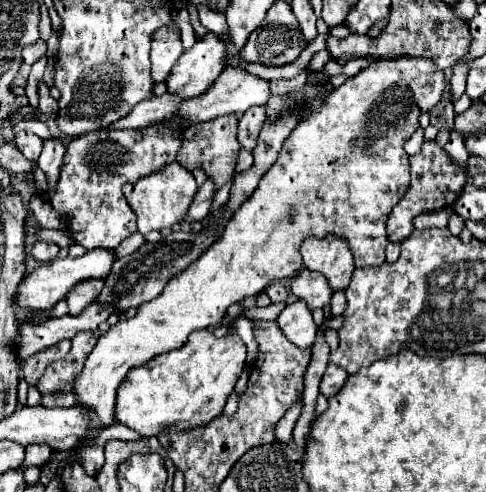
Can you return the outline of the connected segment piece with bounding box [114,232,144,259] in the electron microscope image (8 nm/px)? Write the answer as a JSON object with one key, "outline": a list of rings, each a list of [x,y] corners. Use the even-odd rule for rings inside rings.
{"outline":[[[135,232],[134,234],[123,240],[123,242],[116,249],[114,249],[115,259],[119,259],[123,256],[132,254],[143,243],[143,235],[139,232]]]}

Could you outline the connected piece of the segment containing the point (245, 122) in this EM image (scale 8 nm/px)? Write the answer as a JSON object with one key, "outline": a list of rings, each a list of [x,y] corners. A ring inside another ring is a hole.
{"outline":[[[253,106],[239,118],[237,140],[245,150],[251,152],[255,148],[263,122],[265,122],[265,106]]]}

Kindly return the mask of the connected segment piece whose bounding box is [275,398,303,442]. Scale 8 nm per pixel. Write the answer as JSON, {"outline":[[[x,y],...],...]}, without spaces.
{"outline":[[[299,398],[299,402],[297,402],[293,408],[289,408],[289,410],[285,412],[285,416],[281,418],[281,422],[277,424],[277,428],[275,428],[277,442],[289,442],[291,432],[293,432],[293,426],[295,426],[295,422],[297,422],[297,414],[301,414],[301,402],[303,402],[303,398]]]}

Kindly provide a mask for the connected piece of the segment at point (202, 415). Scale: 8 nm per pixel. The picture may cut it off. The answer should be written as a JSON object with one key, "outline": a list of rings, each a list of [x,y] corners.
{"outline":[[[195,330],[189,334],[185,346],[161,354],[129,372],[117,390],[115,418],[141,434],[141,438],[157,436],[163,430],[191,432],[221,416],[243,366],[245,344],[236,334],[215,338],[209,330]]]}

